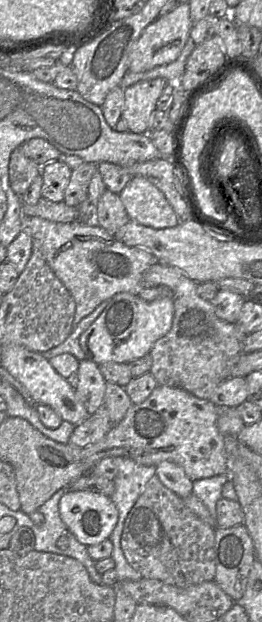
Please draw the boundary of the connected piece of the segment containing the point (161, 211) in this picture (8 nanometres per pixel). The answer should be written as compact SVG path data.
M133 177L118 195L130 220L154 229L180 224L164 194L144 177Z

